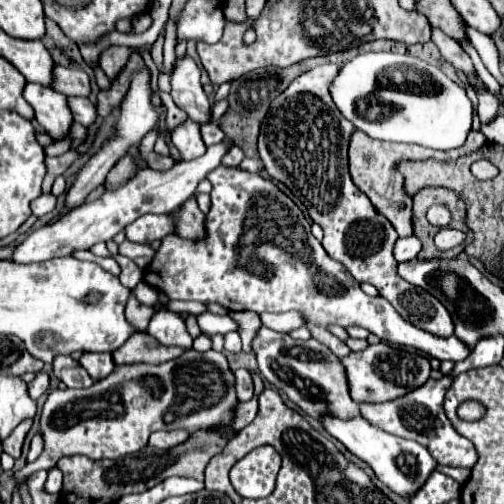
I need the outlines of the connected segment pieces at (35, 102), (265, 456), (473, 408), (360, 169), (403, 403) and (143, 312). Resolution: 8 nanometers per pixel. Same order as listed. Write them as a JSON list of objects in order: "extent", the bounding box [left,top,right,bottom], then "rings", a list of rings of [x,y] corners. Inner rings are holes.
[{"extent":[24,82,72,138],"rings":[[[28,82],[24,88],[26,102],[34,108],[34,118],[52,136],[62,138],[70,130],[72,114],[66,104],[66,96],[58,94],[52,86]]]},{"extent":[230,446,280,498],"rings":[[[260,446],[236,462],[230,482],[244,498],[266,498],[274,492],[278,470],[280,454],[272,446]]]},{"extent":[463,400,486,421],"rings":[[[474,400],[467,401],[463,407],[467,407],[467,411],[469,411],[469,421],[479,420],[486,413],[484,406]]]},{"extent":[348,128,486,236],"rings":[[[472,128],[462,148],[458,148],[458,150],[430,150],[430,148],[414,146],[414,144],[394,144],[394,142],[372,140],[368,134],[354,130],[354,136],[350,136],[350,150],[348,150],[350,176],[352,176],[352,182],[370,198],[374,208],[392,222],[392,226],[396,228],[396,232],[400,236],[412,236],[412,198],[404,194],[404,176],[394,168],[396,162],[398,160],[426,160],[426,158],[436,158],[436,160],[448,162],[448,160],[456,160],[464,154],[478,150],[486,142],[486,137],[482,132]]]},{"extent":[360,370,478,468],"rings":[[[431,370],[430,377],[426,384],[418,386],[418,390],[410,392],[410,394],[404,394],[402,398],[396,398],[394,402],[380,402],[380,404],[360,404],[360,414],[364,418],[368,418],[374,426],[390,432],[390,434],[396,434],[396,436],[402,436],[402,438],[410,438],[422,446],[428,448],[428,452],[432,454],[432,458],[438,462],[438,464],[444,464],[444,466],[462,466],[462,468],[472,468],[478,460],[478,454],[476,454],[476,448],[470,440],[462,438],[454,428],[452,424],[448,422],[446,414],[444,414],[444,408],[442,408],[442,402],[444,402],[444,394],[446,390],[450,388],[452,384],[452,378],[450,376],[444,376],[439,370]]]},{"extent":[126,292,154,328],"rings":[[[130,292],[130,298],[126,302],[126,318],[134,328],[146,328],[146,318],[152,318],[154,308],[144,306],[136,300],[136,296]]]}]

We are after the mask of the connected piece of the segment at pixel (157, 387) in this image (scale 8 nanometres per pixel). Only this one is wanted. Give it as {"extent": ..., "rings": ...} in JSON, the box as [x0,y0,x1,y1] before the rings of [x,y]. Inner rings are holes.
{"extent":[16,350,238,478],"rings":[[[188,350],[178,360],[170,360],[164,364],[132,364],[132,366],[116,366],[114,372],[94,382],[86,390],[52,390],[44,402],[44,412],[40,416],[40,434],[44,438],[44,450],[38,460],[26,464],[16,478],[26,478],[38,470],[50,470],[64,456],[82,454],[92,460],[104,458],[120,458],[132,452],[142,450],[148,444],[148,436],[156,430],[176,430],[186,428],[194,434],[200,428],[224,428],[230,426],[232,408],[238,402],[234,390],[234,374],[228,366],[228,360],[222,352],[196,352]]]}

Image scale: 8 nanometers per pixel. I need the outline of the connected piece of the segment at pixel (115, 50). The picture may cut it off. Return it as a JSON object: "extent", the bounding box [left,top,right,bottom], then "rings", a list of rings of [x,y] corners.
{"extent":[98,46,132,80],"rings":[[[110,46],[106,50],[100,52],[98,56],[98,62],[102,66],[102,70],[106,72],[106,76],[110,80],[116,78],[116,74],[122,70],[122,66],[128,62],[128,56],[132,54],[132,48],[126,48],[126,46]]]}

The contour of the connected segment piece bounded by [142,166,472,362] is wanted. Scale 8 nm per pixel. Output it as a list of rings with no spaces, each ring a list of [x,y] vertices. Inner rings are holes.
[[[226,166],[212,170],[208,180],[212,182],[212,208],[206,214],[206,240],[192,242],[170,234],[162,238],[154,260],[144,268],[142,280],[166,294],[168,300],[214,302],[230,312],[250,310],[256,314],[300,310],[308,318],[312,336],[336,356],[346,356],[350,348],[326,332],[328,324],[362,326],[390,345],[416,348],[438,360],[460,362],[470,356],[472,350],[456,336],[440,338],[420,330],[402,320],[386,298],[364,294],[350,272],[332,260],[312,236],[302,210],[272,180]],[[248,230],[250,252],[244,236]]]

